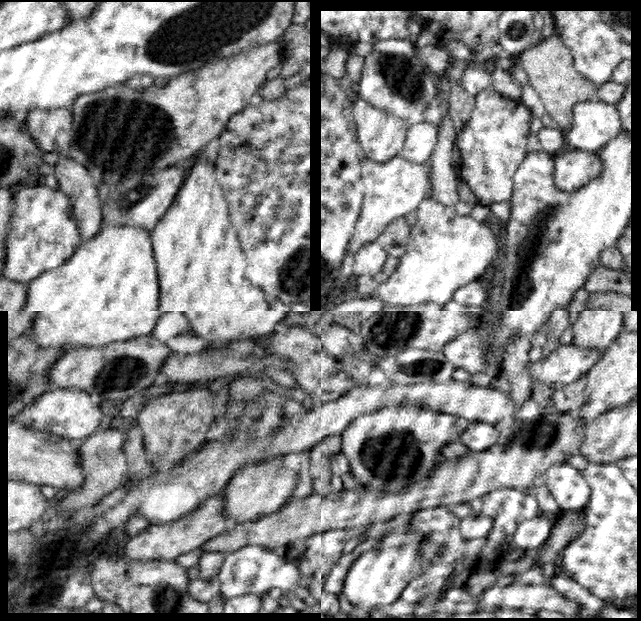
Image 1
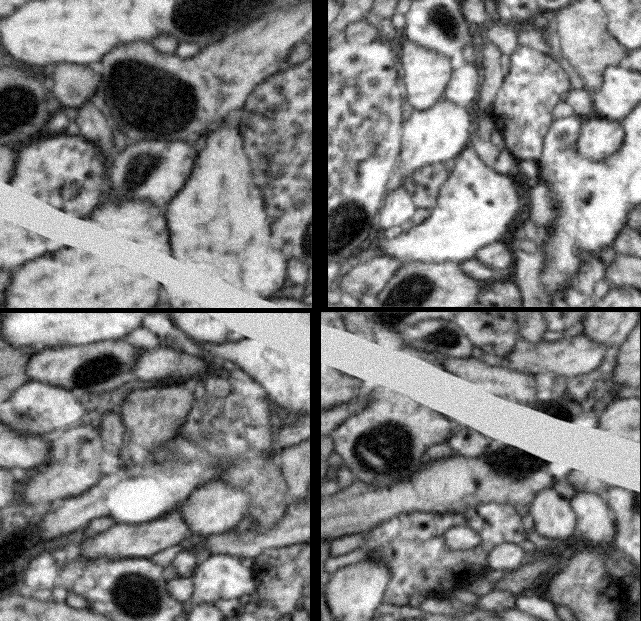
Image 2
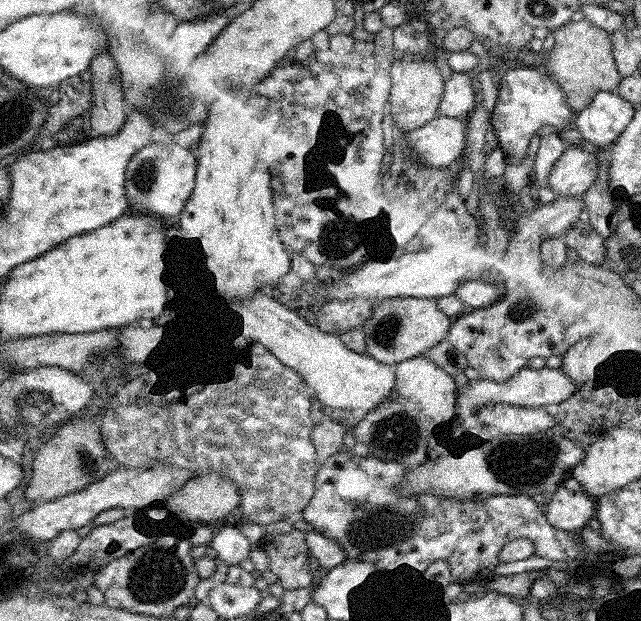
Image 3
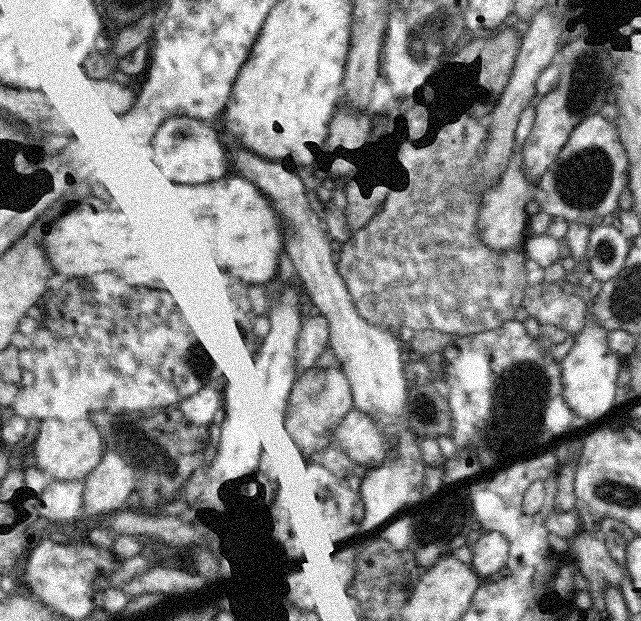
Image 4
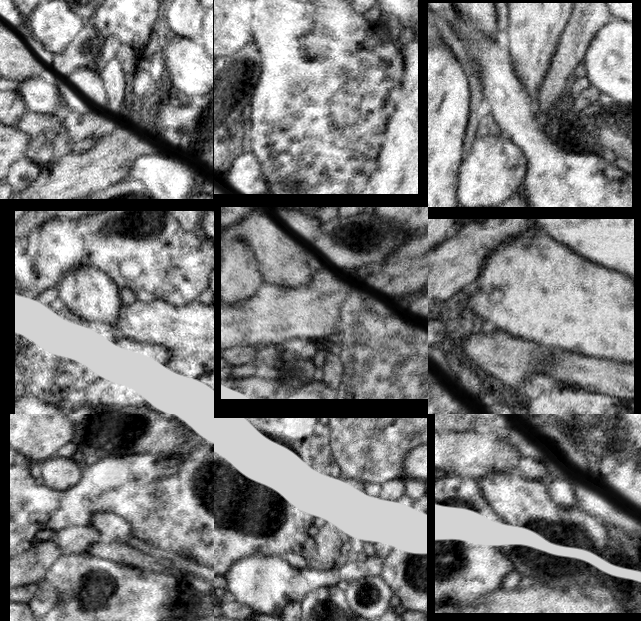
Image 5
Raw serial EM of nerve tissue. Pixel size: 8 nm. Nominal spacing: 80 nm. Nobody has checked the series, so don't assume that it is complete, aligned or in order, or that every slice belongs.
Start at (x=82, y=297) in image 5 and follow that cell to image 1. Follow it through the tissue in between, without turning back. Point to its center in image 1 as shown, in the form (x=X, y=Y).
(x=596, y=326)

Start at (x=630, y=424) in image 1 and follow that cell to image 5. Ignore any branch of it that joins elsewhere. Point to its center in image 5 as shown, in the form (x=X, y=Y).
(x=31, y=426)

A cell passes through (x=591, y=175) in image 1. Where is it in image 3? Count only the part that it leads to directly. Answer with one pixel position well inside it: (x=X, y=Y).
(x=575, y=171)

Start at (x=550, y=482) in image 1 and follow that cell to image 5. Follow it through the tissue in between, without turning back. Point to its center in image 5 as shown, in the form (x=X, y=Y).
(x=62, y=473)

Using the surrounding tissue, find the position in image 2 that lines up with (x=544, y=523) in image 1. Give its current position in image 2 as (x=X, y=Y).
(x=524, y=543)

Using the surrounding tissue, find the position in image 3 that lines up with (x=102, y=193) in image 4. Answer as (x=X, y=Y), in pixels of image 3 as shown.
(x=179, y=139)

